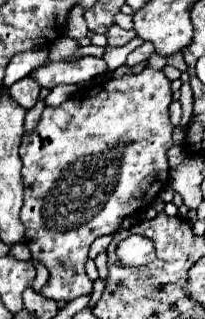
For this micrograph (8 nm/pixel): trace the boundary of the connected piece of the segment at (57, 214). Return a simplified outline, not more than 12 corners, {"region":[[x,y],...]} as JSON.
{"region":[[171,81],[45,107],[21,221],[41,295],[93,293],[89,245],[169,181]]}

